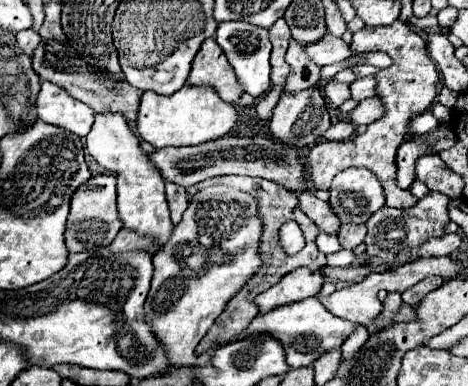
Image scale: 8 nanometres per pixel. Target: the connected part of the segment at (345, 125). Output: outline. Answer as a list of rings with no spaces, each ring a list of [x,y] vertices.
[[[338,122],[326,130],[324,140],[350,140],[352,134],[354,134],[354,126],[350,122]]]

